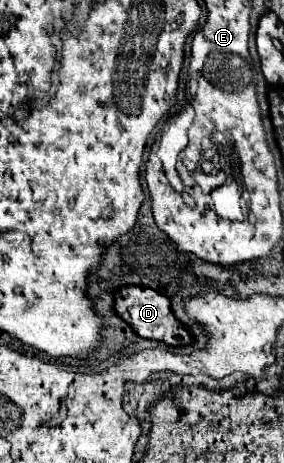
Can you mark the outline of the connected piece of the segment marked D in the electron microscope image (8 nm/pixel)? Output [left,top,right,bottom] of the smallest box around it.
[113,286,193,346]

